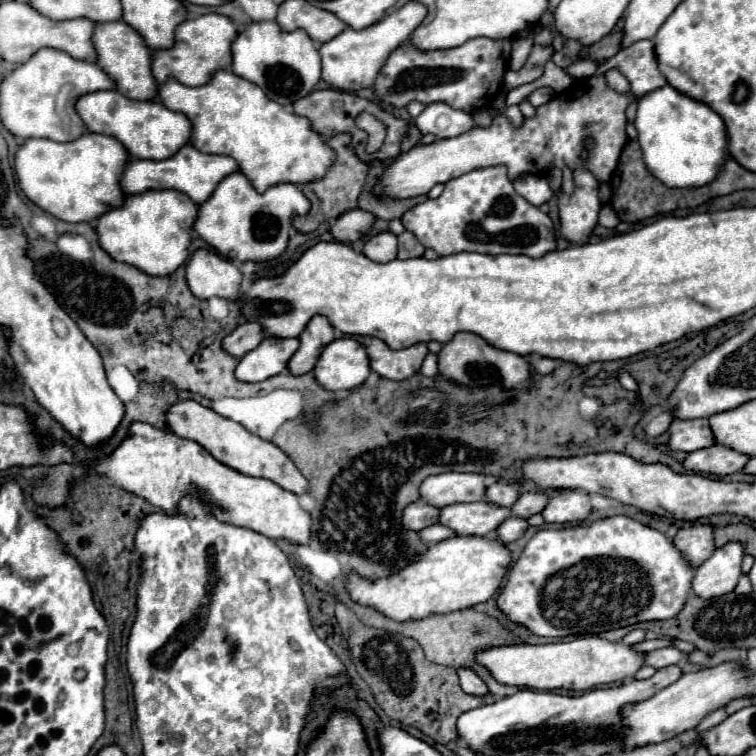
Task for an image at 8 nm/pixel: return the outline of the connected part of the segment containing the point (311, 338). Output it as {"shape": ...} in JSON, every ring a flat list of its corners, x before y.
{"shape":[[315,315,309,321,307,329,299,335,301,347,289,359,289,371,293,375,309,373,315,367,315,363,317,363,321,351,325,349,325,345,329,345,335,337,337,337,337,333,335,333,333,323,323,315]]}

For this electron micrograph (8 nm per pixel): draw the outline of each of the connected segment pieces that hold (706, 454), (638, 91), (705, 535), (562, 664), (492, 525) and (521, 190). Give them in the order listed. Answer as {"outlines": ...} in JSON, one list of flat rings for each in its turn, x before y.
{"outlines":[[[713,445,701,451,693,451,687,455,683,465,695,473,711,473,711,475,731,475,741,471,751,457,739,453,725,445]],[[649,39,621,49,615,57,599,67,599,73,605,73,607,69,619,69,631,83,631,91,635,97,643,97,667,85,667,79,657,69,653,43]],[[695,523,691,527,681,527,673,537,675,547,685,555,691,567,699,567,715,551,713,545,713,527]],[[591,635,591,637,581,637,569,643,493,647,493,649,477,653,477,661,485,665,499,683,505,683,505,685,541,689,541,691,547,691,547,689,585,691,597,685,633,679,635,673,645,663,645,653,633,649,631,645,613,643,613,641]],[[477,501,443,507,439,523,451,527,457,535,491,535,509,517,509,507,499,507,489,501]],[[523,175,515,181,515,191,527,199,529,203,533,205,541,205,541,203,547,203,551,197,553,197,553,191,547,183,545,177,539,177,539,175]]]}

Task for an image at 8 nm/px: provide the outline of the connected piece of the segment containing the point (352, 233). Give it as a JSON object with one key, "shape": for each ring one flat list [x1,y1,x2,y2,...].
{"shape":[[351,209,347,213,343,213,331,227,331,233,337,241,343,243,353,243,359,241,365,233,371,231,373,223,377,221,377,217,365,209]]}

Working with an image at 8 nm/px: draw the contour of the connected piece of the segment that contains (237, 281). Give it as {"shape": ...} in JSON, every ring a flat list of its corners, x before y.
{"shape":[[197,249,187,263,187,283,195,297,239,299,243,273,233,261,209,249]]}

